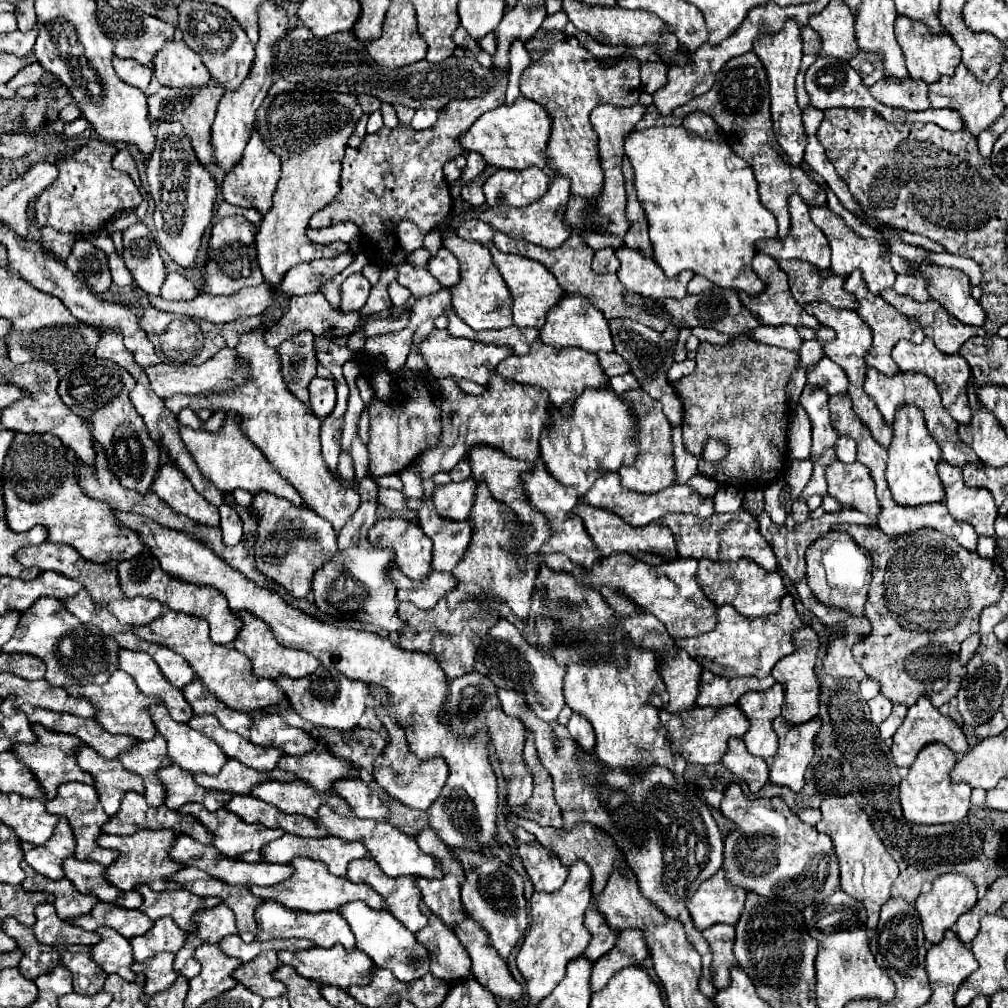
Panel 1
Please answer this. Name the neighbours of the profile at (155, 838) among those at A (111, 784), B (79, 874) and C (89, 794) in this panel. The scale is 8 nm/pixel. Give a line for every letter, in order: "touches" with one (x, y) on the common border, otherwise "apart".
A: apart
B: touches (112, 885)
C: touches (106, 848)

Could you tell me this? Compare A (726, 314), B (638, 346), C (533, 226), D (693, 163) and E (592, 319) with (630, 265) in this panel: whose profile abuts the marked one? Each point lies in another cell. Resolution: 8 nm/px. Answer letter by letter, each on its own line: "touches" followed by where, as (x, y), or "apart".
A: touches (674, 298)
B: apart
C: apart
D: touches (665, 274)
E: apart

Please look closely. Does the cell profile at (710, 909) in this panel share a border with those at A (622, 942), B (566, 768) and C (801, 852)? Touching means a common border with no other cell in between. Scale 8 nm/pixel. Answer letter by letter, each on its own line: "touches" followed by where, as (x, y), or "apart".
A: apart
B: touches (691, 895)
C: touches (732, 884)

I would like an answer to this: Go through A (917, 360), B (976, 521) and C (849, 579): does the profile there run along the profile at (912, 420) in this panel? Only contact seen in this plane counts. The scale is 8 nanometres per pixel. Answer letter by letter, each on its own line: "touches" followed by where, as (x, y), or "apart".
A: apart
B: touches (940, 479)
C: apart

